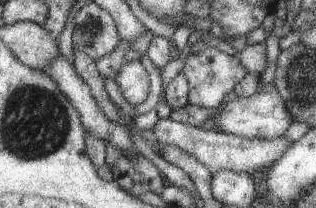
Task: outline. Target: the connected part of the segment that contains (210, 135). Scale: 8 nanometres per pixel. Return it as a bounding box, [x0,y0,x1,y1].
[151,118,291,174]

